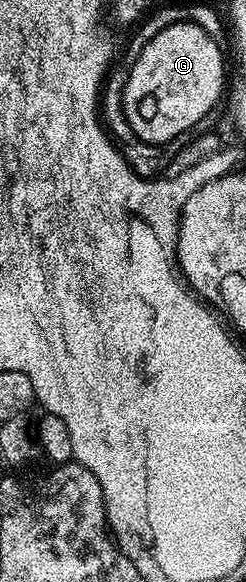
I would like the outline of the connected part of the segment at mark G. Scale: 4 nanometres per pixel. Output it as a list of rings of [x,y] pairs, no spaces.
[[[183,22],[160,30],[160,34],[156,34],[156,38],[152,38],[152,42],[144,46],[140,58],[136,58],[128,74],[128,82],[122,91],[126,121],[132,126],[137,139],[151,145],[168,143],[177,135],[187,132],[190,127],[198,126],[204,114],[219,107],[222,83],[226,80],[226,64],[222,61],[218,43],[215,37],[210,36],[200,26]]]

